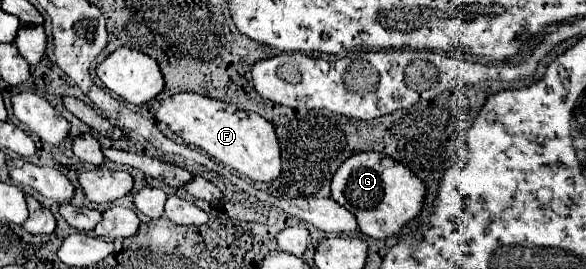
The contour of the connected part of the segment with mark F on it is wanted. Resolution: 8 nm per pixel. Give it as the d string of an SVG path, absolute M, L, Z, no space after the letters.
M177 93L159 101L155 117L157 121L163 121L187 145L203 149L207 155L219 159L251 181L273 181L281 173L281 153L275 129L257 113L241 111L231 103L223 103L207 95Z

